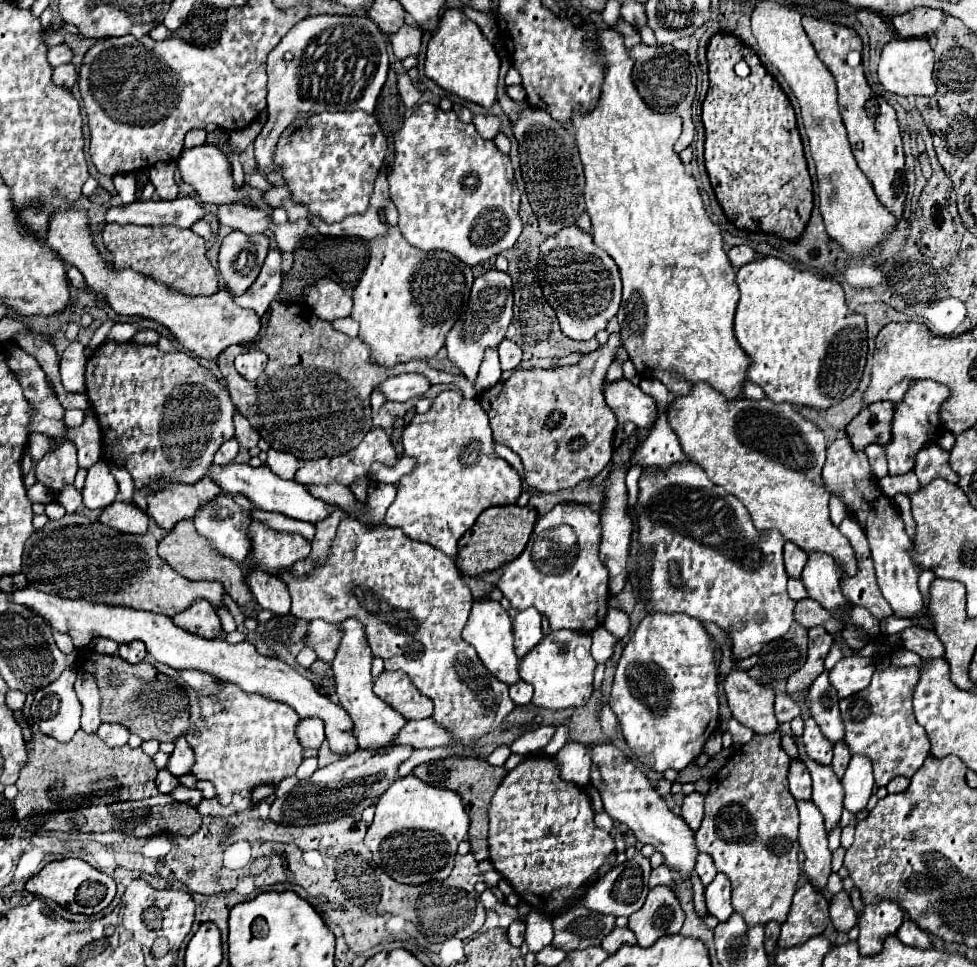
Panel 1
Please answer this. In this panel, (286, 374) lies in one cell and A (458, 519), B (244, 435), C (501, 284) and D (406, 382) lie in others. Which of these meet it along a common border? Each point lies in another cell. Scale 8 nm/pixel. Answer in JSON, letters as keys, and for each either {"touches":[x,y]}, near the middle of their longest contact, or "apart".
{"A":{"touches":[467,396]},"B":{"touches":[249,422]},"C":{"touches":[467,379]},"D":{"touches":[407,373]}}

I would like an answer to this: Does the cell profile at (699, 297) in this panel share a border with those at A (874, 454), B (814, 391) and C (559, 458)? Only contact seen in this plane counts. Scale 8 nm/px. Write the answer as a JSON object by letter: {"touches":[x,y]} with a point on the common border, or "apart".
{"A":"apart","B":{"touches":[733,326]},"C":{"touches":[620,340]}}

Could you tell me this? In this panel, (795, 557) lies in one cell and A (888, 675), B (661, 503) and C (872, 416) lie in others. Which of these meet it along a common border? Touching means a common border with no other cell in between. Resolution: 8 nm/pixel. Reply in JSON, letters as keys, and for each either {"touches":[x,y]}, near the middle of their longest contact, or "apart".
{"A":"apart","B":{"touches":[783,561]},"C":"apart"}

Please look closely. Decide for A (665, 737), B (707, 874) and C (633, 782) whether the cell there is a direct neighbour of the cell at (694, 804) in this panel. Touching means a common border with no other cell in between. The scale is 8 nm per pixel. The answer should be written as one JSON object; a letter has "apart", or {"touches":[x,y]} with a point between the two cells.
{"A":"apart","B":"apart","C":{"touches":[687,823]}}

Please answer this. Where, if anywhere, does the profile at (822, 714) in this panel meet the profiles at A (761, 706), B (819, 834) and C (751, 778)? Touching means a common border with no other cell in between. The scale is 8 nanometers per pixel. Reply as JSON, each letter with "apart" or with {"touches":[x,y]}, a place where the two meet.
{"A":"apart","B":"apart","C":"apart"}

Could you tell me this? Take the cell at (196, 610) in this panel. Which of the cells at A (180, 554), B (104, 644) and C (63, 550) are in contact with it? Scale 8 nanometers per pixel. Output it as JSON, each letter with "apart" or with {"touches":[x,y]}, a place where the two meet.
{"A":"apart","B":"apart","C":{"touches":[195,601]}}

